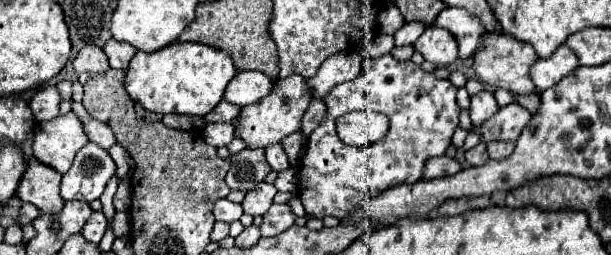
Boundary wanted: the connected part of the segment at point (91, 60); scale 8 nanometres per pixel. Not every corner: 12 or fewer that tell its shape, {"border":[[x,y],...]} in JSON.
{"border":[[86,45],[74,59],[74,71],[98,75],[110,69],[98,45]]}

